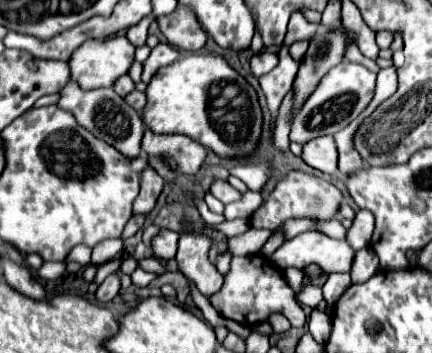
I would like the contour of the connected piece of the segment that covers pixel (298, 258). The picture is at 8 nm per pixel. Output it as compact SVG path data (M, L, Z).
M313 230L285 240L271 256L271 262L281 270L289 266L305 268L309 264L319 264L327 274L331 274L349 272L353 266L353 258L355 250L347 242L333 240L323 232Z

